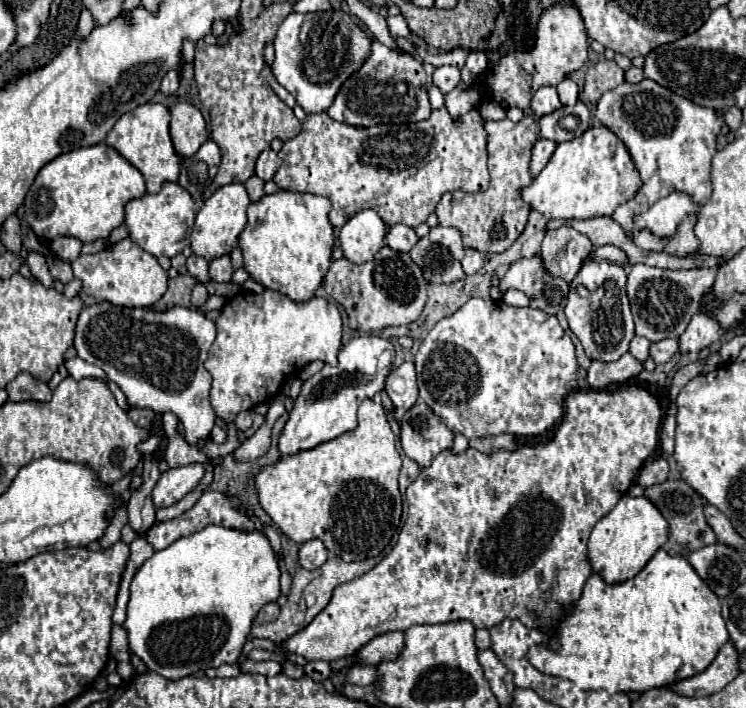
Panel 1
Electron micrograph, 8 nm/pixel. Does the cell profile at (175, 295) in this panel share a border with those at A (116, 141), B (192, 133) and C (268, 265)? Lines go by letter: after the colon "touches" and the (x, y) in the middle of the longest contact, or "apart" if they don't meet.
A: apart
B: apart
C: apart

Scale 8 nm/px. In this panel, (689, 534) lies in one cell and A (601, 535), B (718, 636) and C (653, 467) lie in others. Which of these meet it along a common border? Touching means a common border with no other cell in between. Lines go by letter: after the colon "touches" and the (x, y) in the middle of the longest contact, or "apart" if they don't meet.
A: touches (662, 515)
B: touches (672, 554)
C: touches (656, 484)

